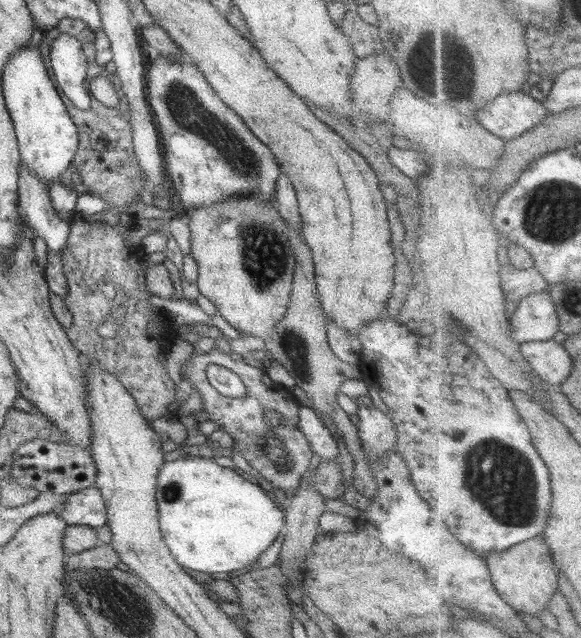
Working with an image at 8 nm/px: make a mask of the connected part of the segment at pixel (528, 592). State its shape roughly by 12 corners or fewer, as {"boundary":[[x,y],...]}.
{"boundary":[[544,534],[489,553],[495,587],[537,617],[560,591]]}

